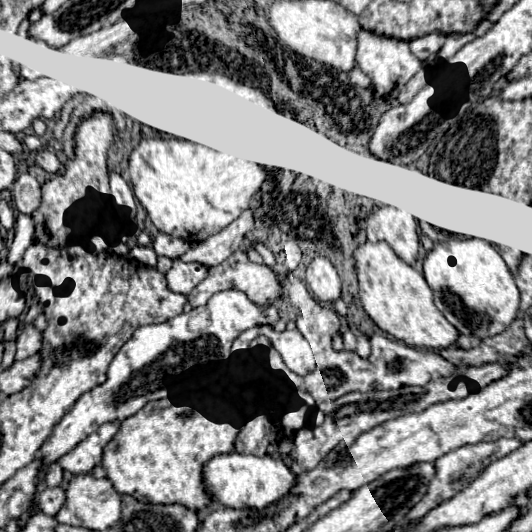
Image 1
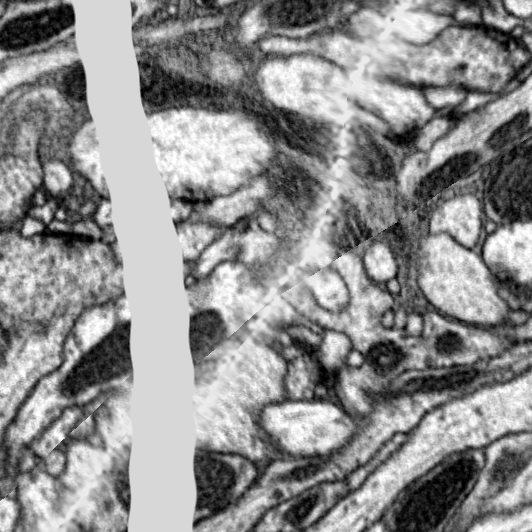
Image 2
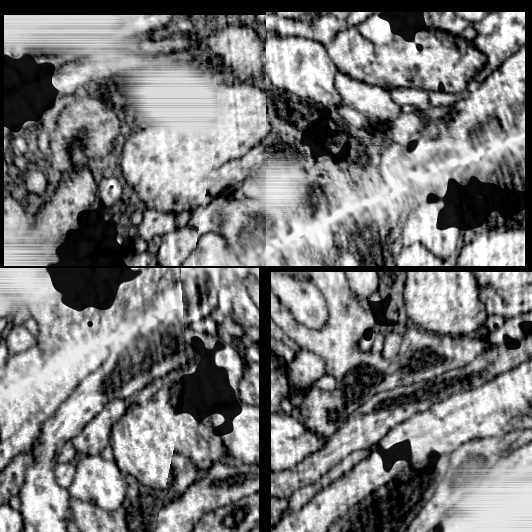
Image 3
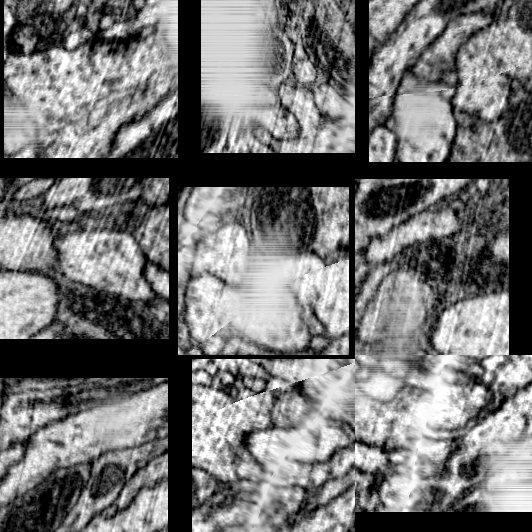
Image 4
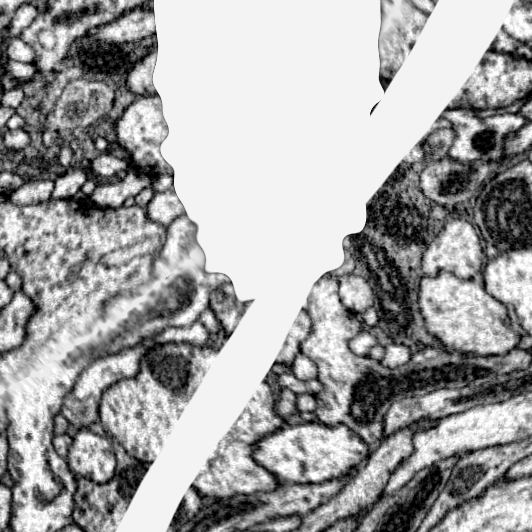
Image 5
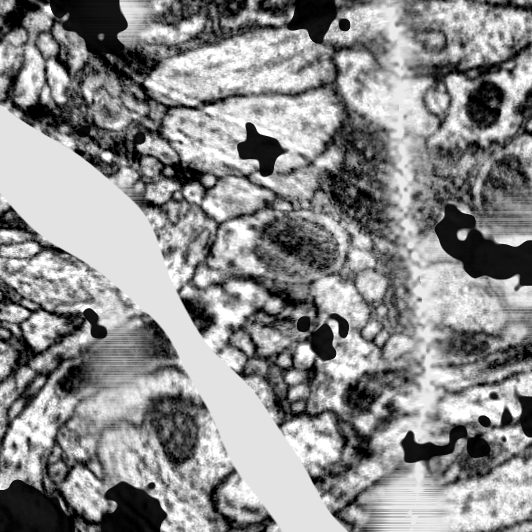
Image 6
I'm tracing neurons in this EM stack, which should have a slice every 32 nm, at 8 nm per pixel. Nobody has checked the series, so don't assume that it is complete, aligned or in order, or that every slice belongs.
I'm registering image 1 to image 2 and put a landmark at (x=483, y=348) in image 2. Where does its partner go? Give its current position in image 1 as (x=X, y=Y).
(x=436, y=370)

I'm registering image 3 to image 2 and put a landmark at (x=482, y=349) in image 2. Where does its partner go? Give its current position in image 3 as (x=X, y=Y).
(x=451, y=358)

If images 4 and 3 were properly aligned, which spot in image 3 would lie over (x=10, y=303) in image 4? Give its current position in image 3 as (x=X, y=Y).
(x=237, y=115)

